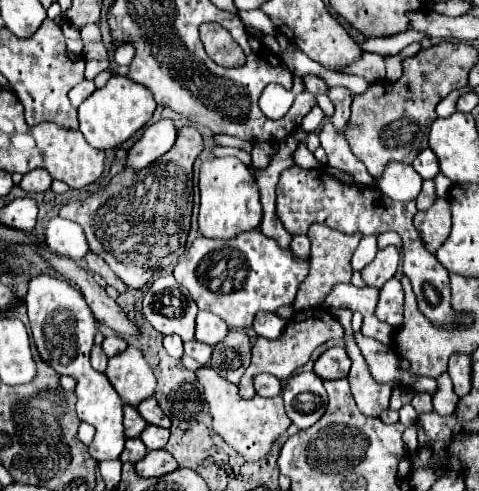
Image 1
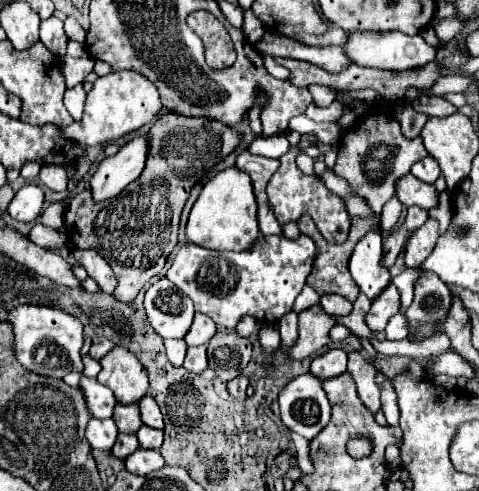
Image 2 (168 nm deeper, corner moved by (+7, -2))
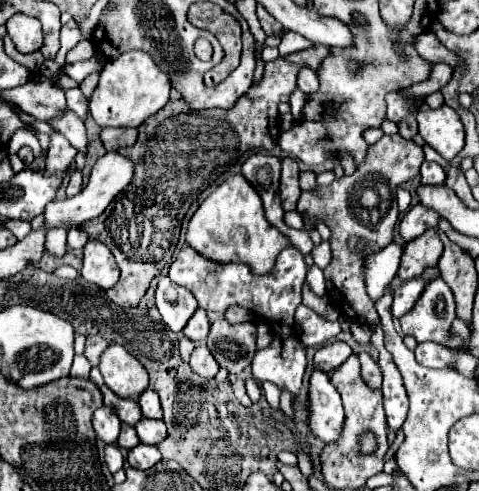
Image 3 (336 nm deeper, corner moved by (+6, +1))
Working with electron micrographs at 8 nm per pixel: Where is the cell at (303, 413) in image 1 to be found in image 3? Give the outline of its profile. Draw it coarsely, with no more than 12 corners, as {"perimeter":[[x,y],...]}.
{"perimeter":[[330,375],[310,377],[310,427],[334,443],[344,419]]}

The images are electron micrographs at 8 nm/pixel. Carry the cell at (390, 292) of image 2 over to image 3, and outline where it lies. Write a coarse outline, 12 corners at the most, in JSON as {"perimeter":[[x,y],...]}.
{"perimeter":[[402,283],[394,291],[392,315],[402,317],[416,305],[428,283]]}

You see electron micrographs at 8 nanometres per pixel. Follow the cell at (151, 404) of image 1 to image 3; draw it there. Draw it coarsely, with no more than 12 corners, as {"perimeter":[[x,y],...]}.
{"perimeter":[[146,389],[140,395],[144,417],[162,419],[162,407],[156,391]]}

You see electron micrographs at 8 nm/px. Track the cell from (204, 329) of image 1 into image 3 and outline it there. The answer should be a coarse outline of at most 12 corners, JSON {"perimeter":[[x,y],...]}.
{"perimeter":[[198,309],[184,327],[188,339],[202,343],[208,337],[210,321]]}

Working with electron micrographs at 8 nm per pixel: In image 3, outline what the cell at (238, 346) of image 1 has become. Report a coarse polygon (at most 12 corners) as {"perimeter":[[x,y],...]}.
{"perimeter":[[220,317],[206,341],[214,359],[238,375],[256,353],[256,325]]}

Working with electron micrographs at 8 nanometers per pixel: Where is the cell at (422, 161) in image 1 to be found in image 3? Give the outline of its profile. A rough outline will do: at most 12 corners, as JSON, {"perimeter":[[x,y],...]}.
{"perimeter":[[424,161],[420,185],[442,185],[446,179],[438,163]]}

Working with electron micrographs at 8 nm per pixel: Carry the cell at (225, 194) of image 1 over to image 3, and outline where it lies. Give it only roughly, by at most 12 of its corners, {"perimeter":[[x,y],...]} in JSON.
{"perimeter":[[242,175],[190,219],[186,241],[214,263],[270,273],[286,235]]}

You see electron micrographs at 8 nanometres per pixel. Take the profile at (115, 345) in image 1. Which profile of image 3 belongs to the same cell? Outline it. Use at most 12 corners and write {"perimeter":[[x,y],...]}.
{"perimeter":[[100,335],[86,339],[84,357],[98,365],[108,341]]}

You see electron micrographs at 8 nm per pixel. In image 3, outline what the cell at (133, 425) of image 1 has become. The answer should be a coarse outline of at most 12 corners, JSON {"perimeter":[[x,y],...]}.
{"perimeter":[[100,379],[104,405],[114,409],[122,423],[136,425],[142,419],[134,399],[122,399]]}

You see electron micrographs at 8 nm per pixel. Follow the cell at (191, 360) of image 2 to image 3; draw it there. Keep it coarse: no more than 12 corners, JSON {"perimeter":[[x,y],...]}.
{"perimeter":[[206,345],[194,349],[190,367],[204,379],[214,379],[218,361]]}

